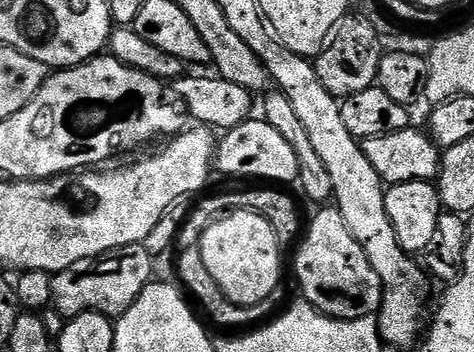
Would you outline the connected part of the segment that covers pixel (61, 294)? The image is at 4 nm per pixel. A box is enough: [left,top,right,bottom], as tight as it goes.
[52,244,153,320]

